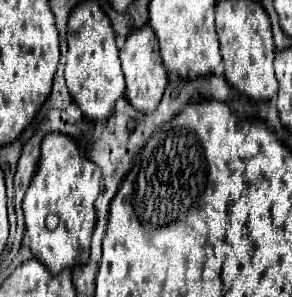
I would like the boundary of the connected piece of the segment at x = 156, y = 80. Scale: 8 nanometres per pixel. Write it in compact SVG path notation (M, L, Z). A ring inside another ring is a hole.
M143 25L141 29L135 29L127 37L123 49L119 51L119 59L121 59L123 75L125 75L125 81L127 81L127 89L125 89L127 101L139 113L155 111L155 107L159 105L159 101L163 97L163 91L167 87L167 71L163 67L161 53L159 53L159 43L157 43L157 37L155 37L153 29L149 25Z

